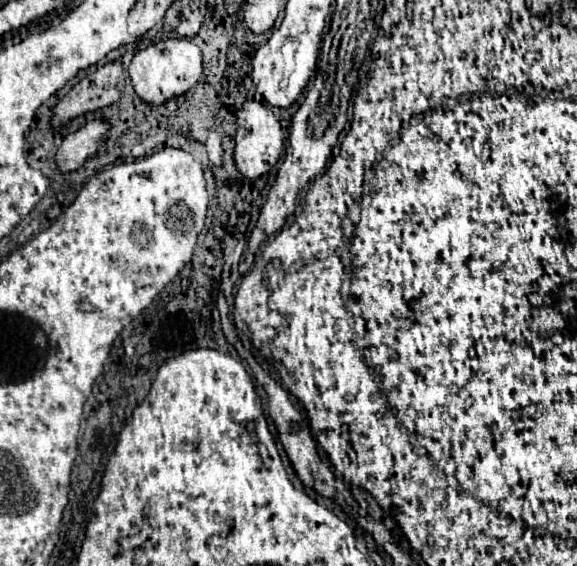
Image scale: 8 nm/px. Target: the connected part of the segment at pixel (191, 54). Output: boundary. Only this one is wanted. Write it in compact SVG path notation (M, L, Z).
M169 38L157 44L151 44L133 56L129 66L129 76L135 92L139 94L141 100L149 104L163 104L175 96L185 94L189 88L197 84L201 72L203 72L201 50L187 38Z

